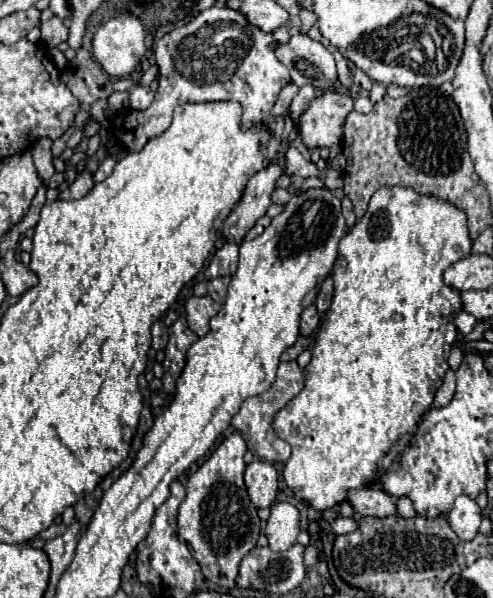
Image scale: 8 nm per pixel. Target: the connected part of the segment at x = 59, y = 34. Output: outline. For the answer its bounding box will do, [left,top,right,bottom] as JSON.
[40,17,68,47]

